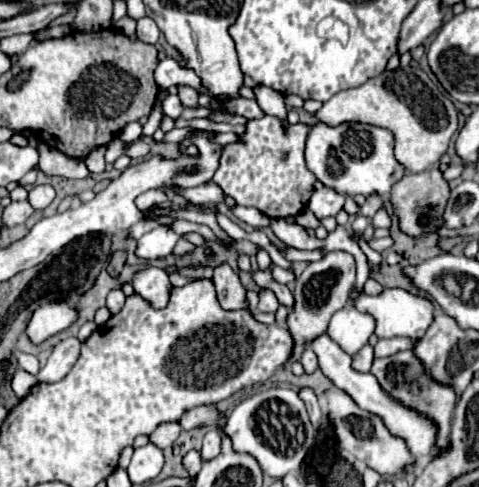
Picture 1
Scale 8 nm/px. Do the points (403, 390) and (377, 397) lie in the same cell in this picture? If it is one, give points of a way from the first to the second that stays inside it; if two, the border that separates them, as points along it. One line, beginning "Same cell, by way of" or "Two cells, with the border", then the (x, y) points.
Two cells, with the border (370, 371), (378, 379), (380, 386), (392, 398), (434, 420), (439, 426), (438, 439), (435, 445), (436, 450)

